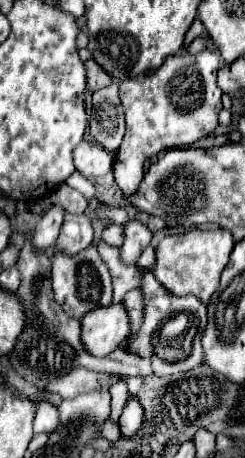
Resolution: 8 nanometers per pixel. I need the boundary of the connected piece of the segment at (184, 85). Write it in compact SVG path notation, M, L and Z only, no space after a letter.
M204 50L200 54L174 54L168 56L166 62L150 76L140 78L126 78L120 84L120 100L126 114L126 134L120 146L120 154L116 154L114 162L114 178L116 184L124 190L124 196L130 196L140 186L142 178L142 166L144 160L150 156L156 156L162 150L168 148L182 148L190 146L196 140L210 136L218 126L218 112L222 110L222 90L216 84L218 70L222 68L222 60L218 52Z

